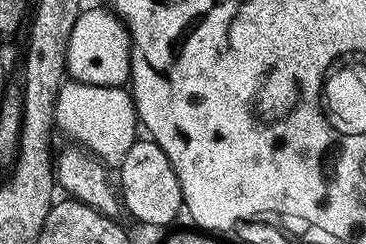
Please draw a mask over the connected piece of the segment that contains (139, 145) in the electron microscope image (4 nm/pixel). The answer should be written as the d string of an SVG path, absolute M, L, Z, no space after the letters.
M136 140L123 156L119 172L121 186L119 197L124 209L130 210L145 226L172 227L180 214L183 214L179 176L175 176L175 168L171 168L171 160L167 160L167 152L159 148L152 140Z

